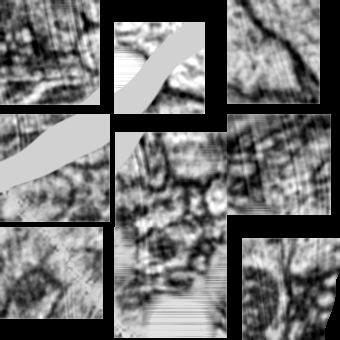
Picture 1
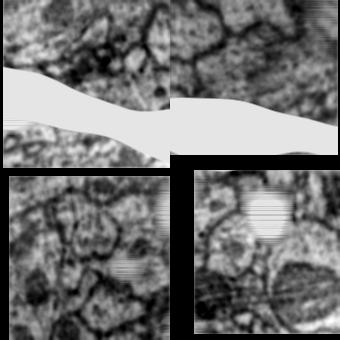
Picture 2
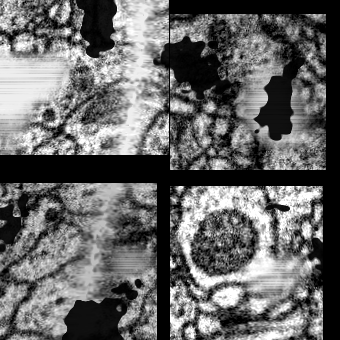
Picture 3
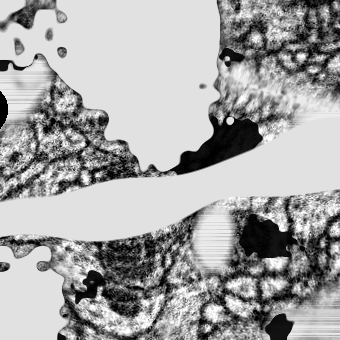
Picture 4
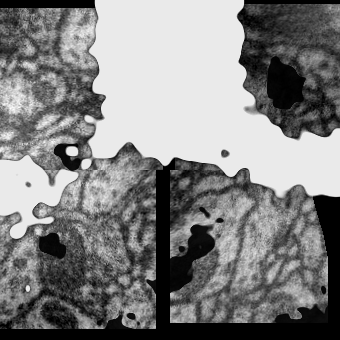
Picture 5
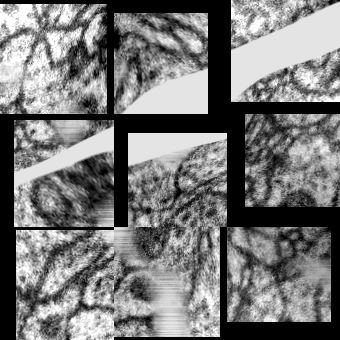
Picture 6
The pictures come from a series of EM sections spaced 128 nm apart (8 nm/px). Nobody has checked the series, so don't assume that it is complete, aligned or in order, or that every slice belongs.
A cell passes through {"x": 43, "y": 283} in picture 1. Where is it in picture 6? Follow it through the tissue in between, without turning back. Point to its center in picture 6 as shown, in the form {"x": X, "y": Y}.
{"x": 46, "y": 330}

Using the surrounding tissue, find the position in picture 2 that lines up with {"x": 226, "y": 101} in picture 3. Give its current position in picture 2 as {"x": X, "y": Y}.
{"x": 282, "y": 102}

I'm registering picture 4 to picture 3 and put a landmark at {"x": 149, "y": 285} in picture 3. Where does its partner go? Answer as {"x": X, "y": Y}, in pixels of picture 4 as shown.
{"x": 165, "y": 297}

